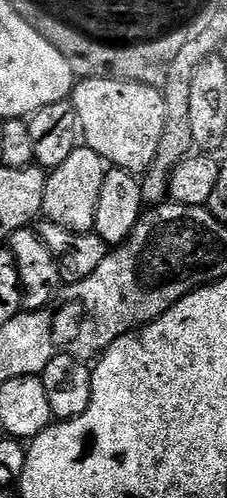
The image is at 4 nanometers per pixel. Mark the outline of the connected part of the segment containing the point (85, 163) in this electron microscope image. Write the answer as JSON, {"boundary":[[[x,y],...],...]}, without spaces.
{"boundary":[[[77,145],[74,152],[70,152],[70,156],[66,156],[66,160],[62,160],[62,164],[58,164],[44,179],[44,191],[42,192],[42,214],[45,219],[54,224],[58,224],[62,228],[66,228],[70,232],[78,232],[86,234],[96,229],[96,213],[98,212],[98,196],[102,194],[102,180],[109,172],[102,156],[98,156],[98,152],[94,152],[86,145]]]}

